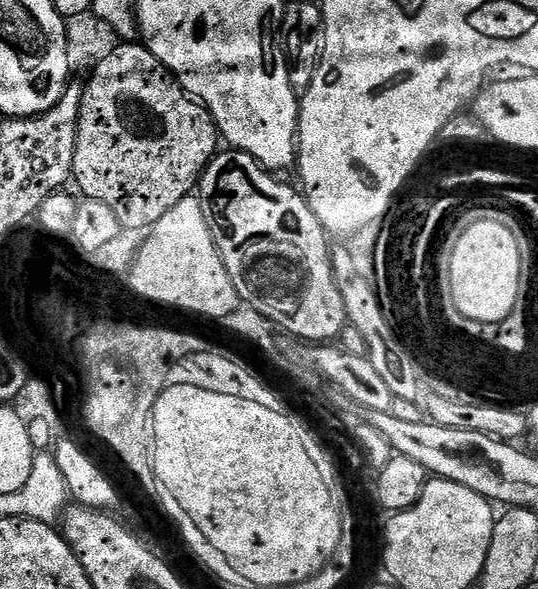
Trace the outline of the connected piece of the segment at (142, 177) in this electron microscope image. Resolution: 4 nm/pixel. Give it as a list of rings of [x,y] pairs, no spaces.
[[[120,43],[119,48],[113,50],[113,54],[109,54],[109,58],[105,58],[105,62],[101,62],[93,69],[89,79],[91,81],[88,82],[87,89],[81,92],[79,134],[76,140],[73,175],[74,183],[79,183],[79,188],[83,191],[82,195],[86,199],[105,202],[105,206],[113,209],[119,215],[119,223],[124,229],[139,230],[135,228],[143,228],[143,230],[150,230],[159,219],[164,218],[165,214],[172,210],[173,206],[177,206],[183,199],[190,197],[196,191],[199,181],[203,178],[203,171],[207,169],[207,165],[215,159],[220,151],[221,137],[219,129],[215,127],[215,120],[211,113],[198,100],[187,95],[186,90],[179,85],[178,80],[168,72],[165,65],[142,43]]]

